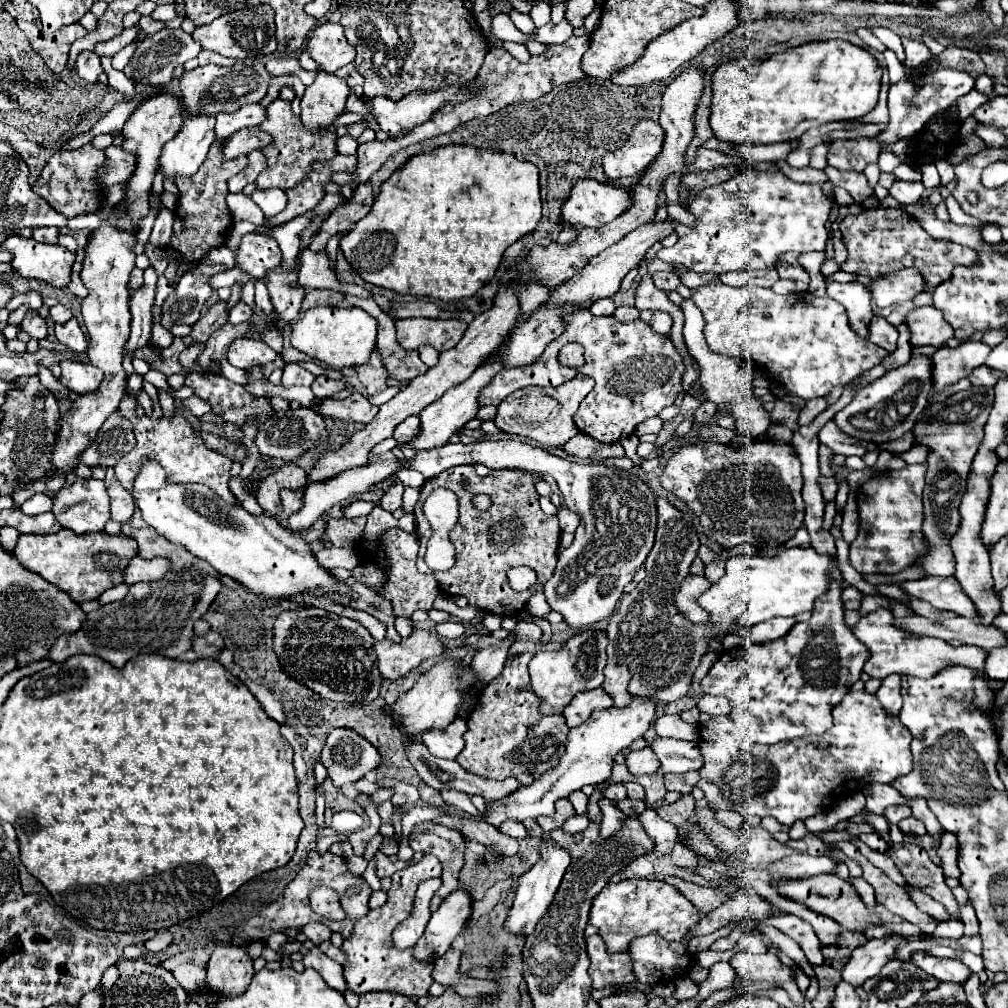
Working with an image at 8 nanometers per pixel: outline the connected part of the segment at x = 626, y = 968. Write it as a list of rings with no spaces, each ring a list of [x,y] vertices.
[[[599,934],[587,938],[592,986],[594,989],[603,988],[616,983],[632,983],[637,981],[633,974],[633,962],[627,952],[609,954],[605,950],[605,942]]]

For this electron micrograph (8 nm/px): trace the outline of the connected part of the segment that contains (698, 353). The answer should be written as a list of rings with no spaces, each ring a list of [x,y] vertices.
[[[683,300],[679,308],[681,308],[683,316],[685,316],[685,326],[683,326],[685,344],[689,348],[689,354],[695,358],[695,362],[701,368],[701,376],[699,376],[697,384],[689,390],[689,396],[695,396],[697,386],[701,386],[705,390],[703,402],[711,400],[711,402],[715,402],[719,406],[727,406],[729,408],[729,414],[735,418],[735,432],[739,436],[759,438],[761,434],[765,434],[769,430],[771,414],[765,410],[765,404],[755,396],[755,386],[753,386],[755,366],[751,366],[749,362],[725,358],[725,356],[709,350],[709,344],[707,344],[705,334],[703,334],[703,328],[705,328],[703,314],[697,310],[697,306],[691,300]]]

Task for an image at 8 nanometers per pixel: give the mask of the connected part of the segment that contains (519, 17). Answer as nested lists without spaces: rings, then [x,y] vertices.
[[[512,8],[512,10],[508,14],[514,25],[521,32],[523,32],[526,35],[532,35],[535,33],[536,26],[534,25],[528,14],[523,14],[514,8]]]

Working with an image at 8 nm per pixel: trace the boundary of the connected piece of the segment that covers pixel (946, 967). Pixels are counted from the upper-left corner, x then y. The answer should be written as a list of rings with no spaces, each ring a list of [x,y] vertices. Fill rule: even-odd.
[[[915,952],[911,956],[913,964],[919,966],[921,970],[925,970],[927,974],[933,974],[935,978],[943,980],[943,982],[963,982],[971,976],[971,970],[957,958],[933,958],[933,956],[925,956],[921,952]]]

